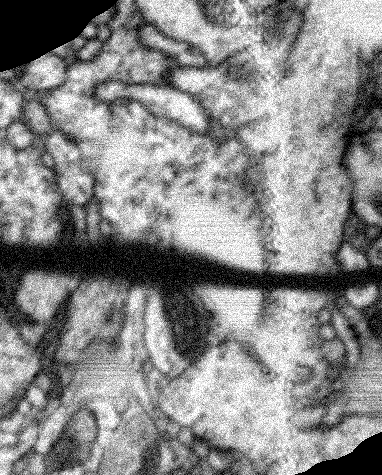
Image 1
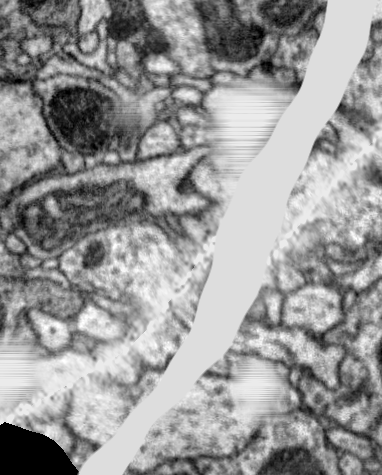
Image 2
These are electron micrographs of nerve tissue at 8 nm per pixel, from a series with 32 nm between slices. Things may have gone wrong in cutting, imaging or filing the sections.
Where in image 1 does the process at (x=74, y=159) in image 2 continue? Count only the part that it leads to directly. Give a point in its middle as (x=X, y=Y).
(x=220, y=327)

